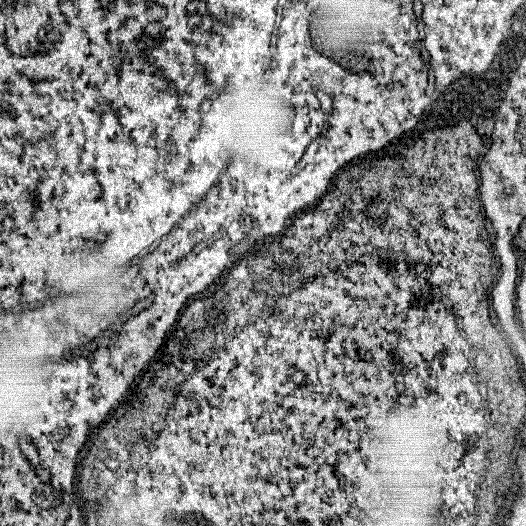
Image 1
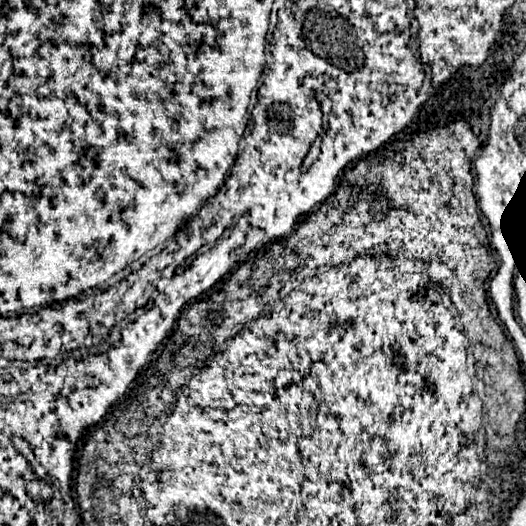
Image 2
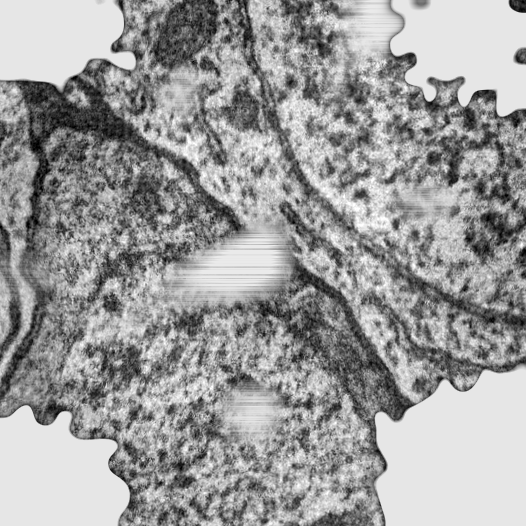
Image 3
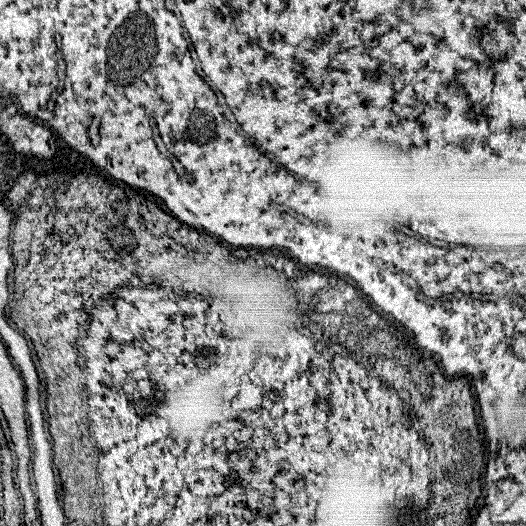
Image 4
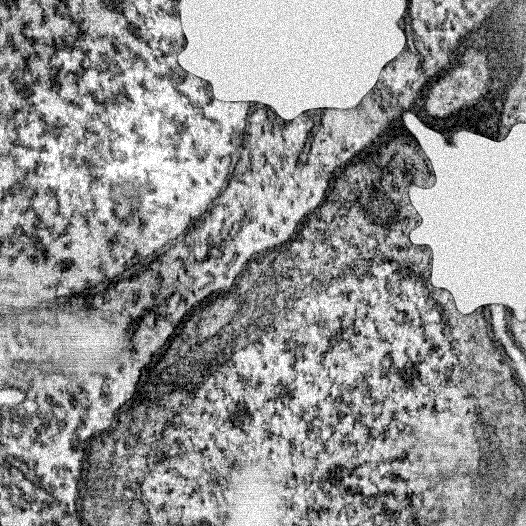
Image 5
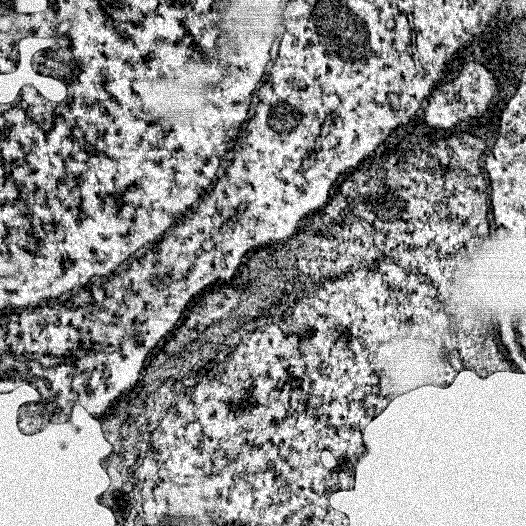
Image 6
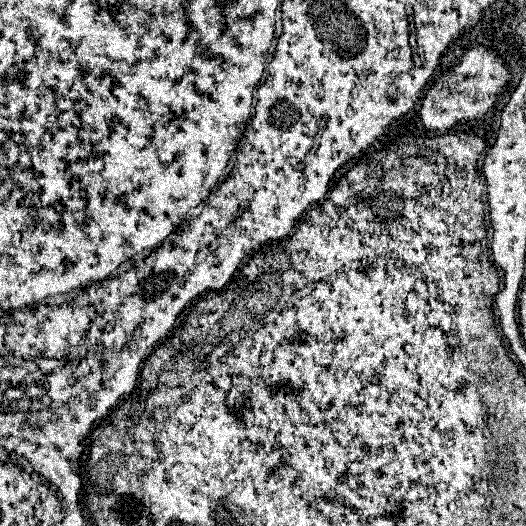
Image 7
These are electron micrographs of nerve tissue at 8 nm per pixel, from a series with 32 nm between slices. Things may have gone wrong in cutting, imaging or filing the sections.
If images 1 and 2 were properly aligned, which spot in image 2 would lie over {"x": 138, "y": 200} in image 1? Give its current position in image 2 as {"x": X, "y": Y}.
{"x": 142, "y": 203}

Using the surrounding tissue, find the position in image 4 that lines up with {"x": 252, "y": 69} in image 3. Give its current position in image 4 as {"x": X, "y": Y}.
{"x": 203, "y": 82}

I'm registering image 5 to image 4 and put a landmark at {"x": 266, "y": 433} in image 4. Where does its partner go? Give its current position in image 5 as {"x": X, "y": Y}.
{"x": 297, "y": 434}

